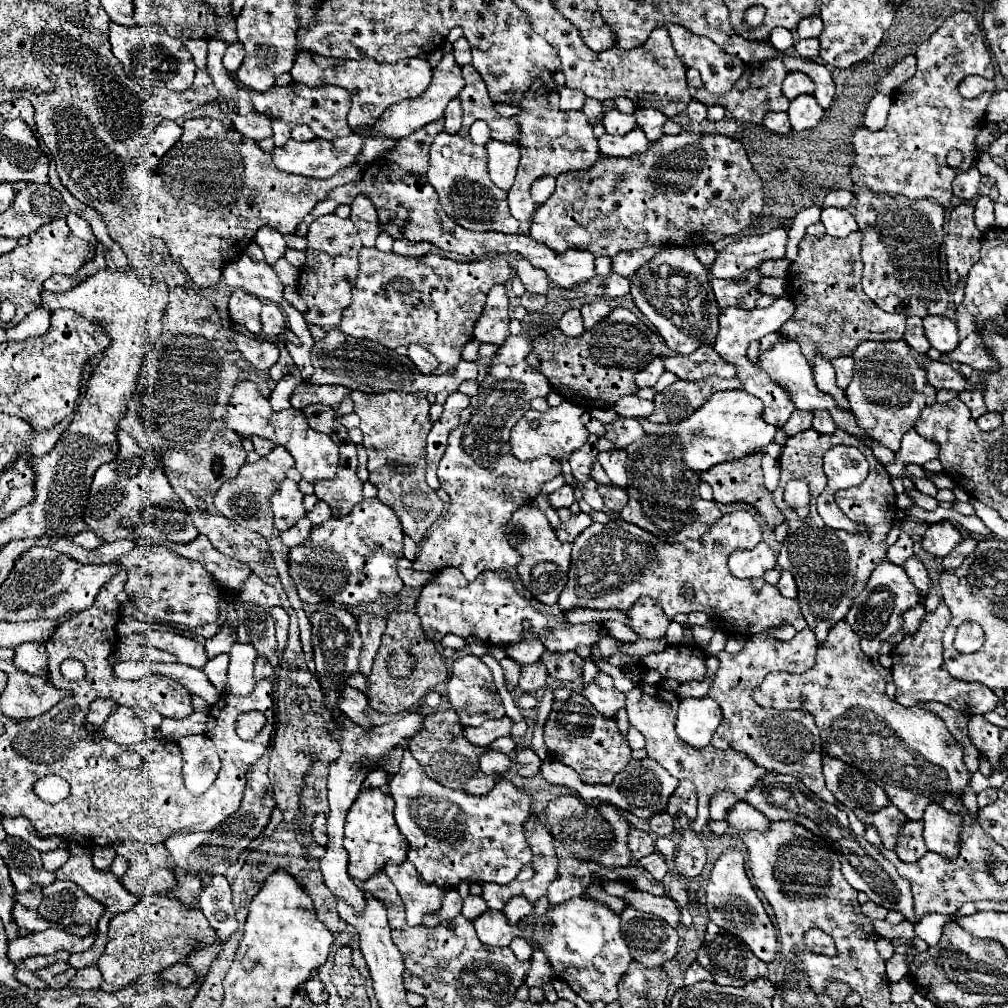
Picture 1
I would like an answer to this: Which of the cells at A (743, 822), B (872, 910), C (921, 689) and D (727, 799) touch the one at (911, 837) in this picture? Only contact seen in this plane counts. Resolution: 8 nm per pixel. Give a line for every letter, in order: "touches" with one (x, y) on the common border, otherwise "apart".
A: apart
B: apart
C: apart
D: apart

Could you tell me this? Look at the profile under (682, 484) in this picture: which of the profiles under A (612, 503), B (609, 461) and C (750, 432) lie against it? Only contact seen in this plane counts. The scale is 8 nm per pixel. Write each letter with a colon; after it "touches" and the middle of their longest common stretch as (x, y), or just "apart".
A: touches (628, 499)
B: touches (626, 466)
C: touches (680, 450)

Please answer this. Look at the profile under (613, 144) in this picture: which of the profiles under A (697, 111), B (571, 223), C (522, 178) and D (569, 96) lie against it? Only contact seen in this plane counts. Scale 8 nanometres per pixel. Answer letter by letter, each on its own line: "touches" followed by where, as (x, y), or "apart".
A: apart
B: touches (626, 156)
C: touches (598, 146)
D: apart

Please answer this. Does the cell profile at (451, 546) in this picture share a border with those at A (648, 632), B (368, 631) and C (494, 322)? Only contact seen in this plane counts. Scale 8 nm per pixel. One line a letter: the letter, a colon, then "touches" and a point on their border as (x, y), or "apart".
A: apart
B: apart
C: touches (503, 341)

